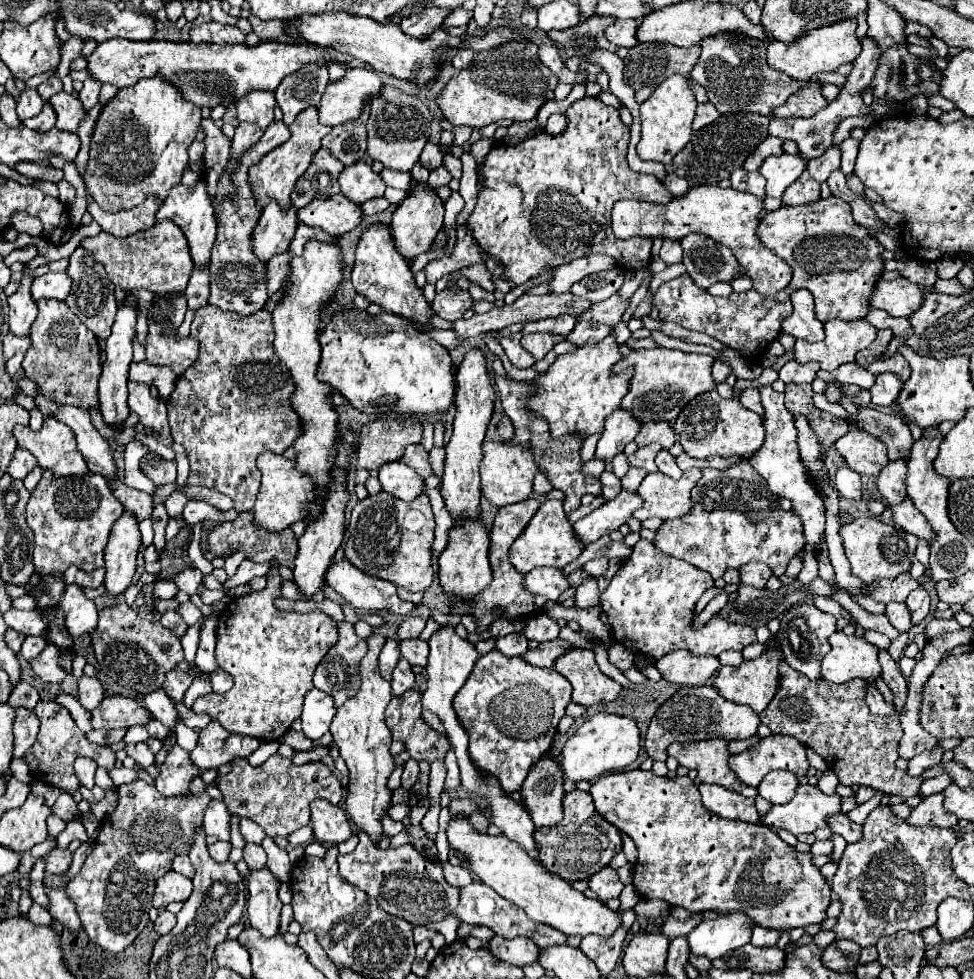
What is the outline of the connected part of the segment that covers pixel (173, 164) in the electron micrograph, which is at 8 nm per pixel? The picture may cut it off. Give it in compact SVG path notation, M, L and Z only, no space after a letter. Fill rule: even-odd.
M162 77L142 79L134 87L120 89L118 95L104 105L104 111L100 113L92 133L90 157L82 175L88 195L108 213L132 209L140 205L148 193L156 193L164 201L170 187L180 183L182 173L188 167L188 145L194 141L200 121L200 107L188 103L180 89L168 81L162 81Z

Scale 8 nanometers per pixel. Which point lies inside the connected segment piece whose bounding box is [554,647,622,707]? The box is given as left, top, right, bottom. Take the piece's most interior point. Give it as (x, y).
(590, 686)

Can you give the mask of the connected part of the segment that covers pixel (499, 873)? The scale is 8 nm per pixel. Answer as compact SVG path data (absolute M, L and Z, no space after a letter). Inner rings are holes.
M450 819L446 837L452 849L464 855L464 863L470 865L470 871L478 875L478 879L490 885L498 895L518 905L532 921L550 925L564 935L580 935L586 937L590 933L598 933L602 937L610 937L622 923L620 915L608 909L602 901L590 899L584 893L576 891L564 879L548 873L538 861L534 861L522 847L518 847L508 837L492 837L488 833L478 833L468 819Z

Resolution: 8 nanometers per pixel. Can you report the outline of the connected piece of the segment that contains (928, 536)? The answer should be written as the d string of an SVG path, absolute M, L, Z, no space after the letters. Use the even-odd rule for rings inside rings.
M910 499L892 505L890 507L894 511L894 523L898 527L902 527L906 533L912 533L920 539L926 539L928 545L932 545L934 541L934 531L930 529L930 523L926 521L926 517L922 517L922 513L912 505Z

